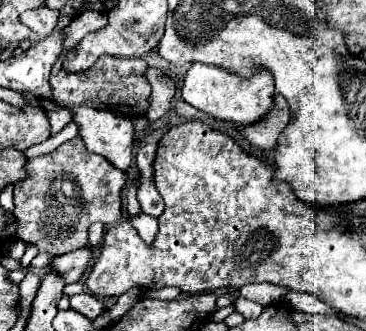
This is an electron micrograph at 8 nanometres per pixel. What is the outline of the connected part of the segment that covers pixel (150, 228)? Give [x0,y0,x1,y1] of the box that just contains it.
[130,213,158,243]

